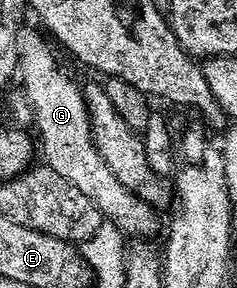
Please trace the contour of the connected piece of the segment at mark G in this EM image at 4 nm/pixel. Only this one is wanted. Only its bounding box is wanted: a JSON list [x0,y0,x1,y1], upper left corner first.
[16,31,160,237]

